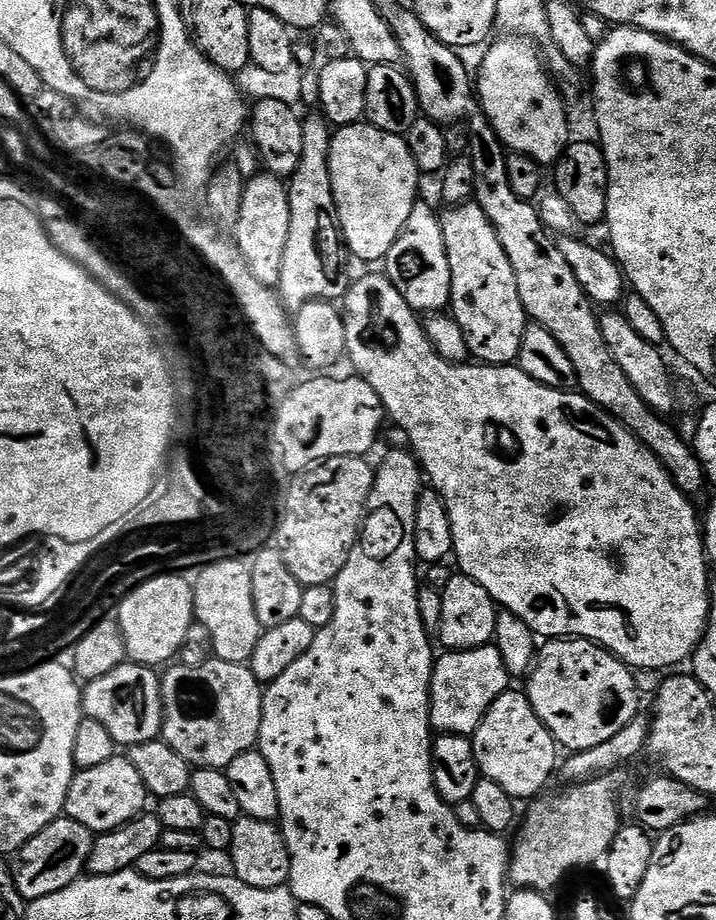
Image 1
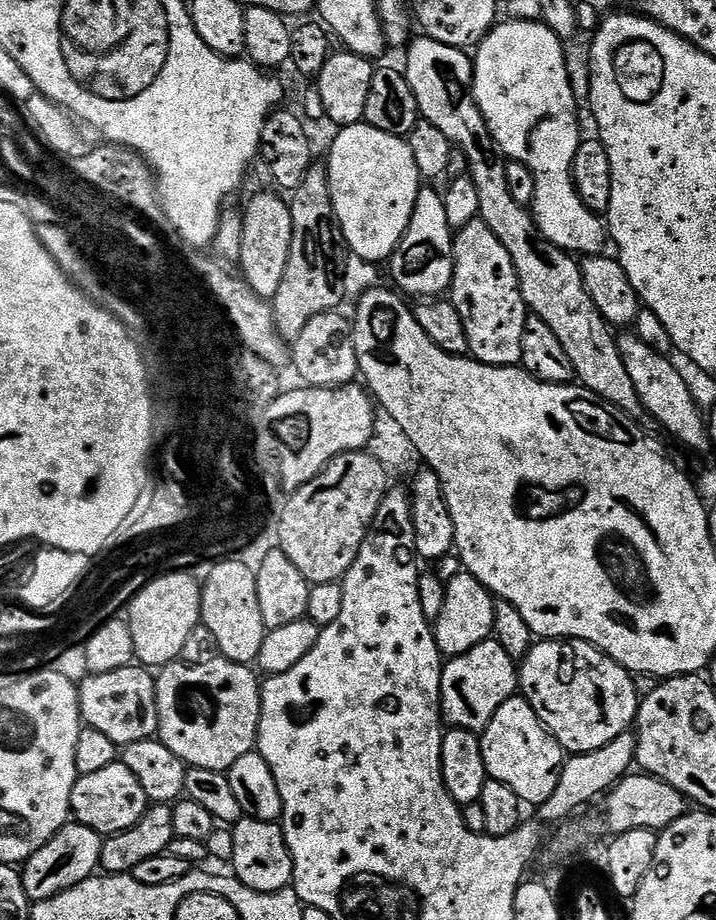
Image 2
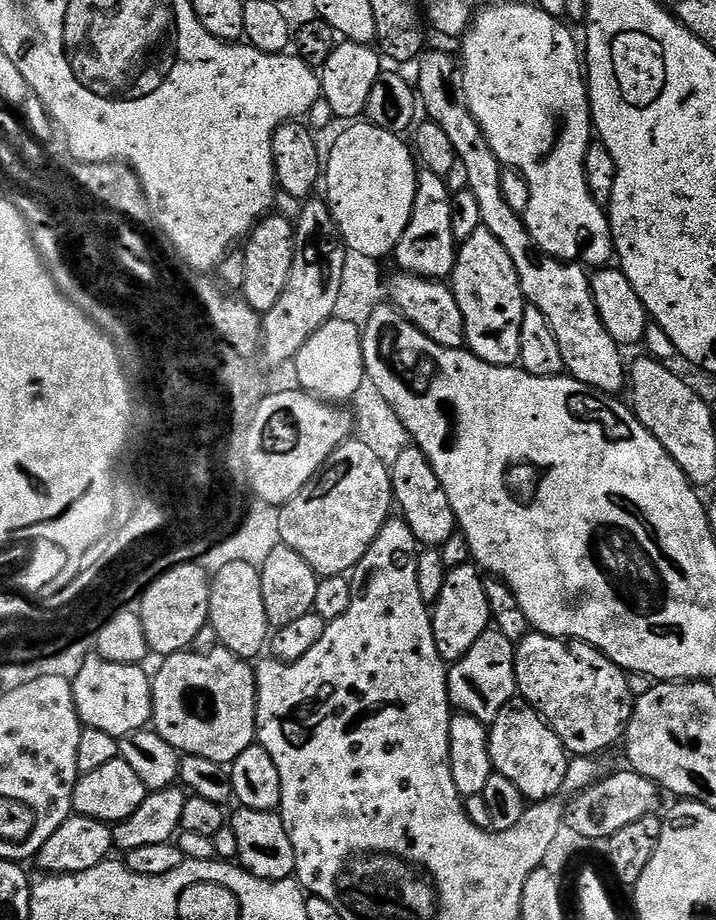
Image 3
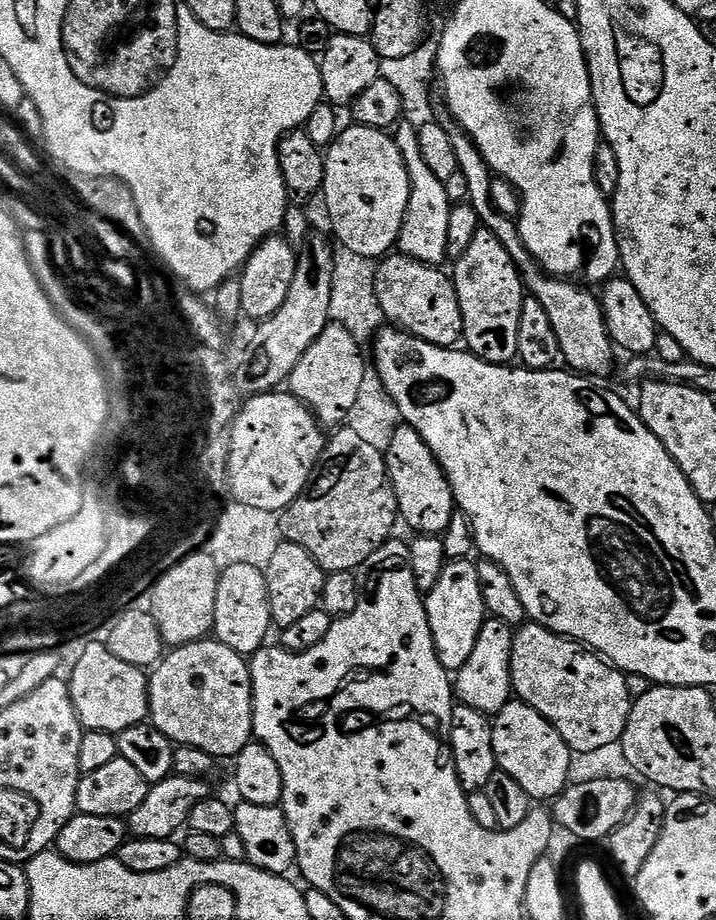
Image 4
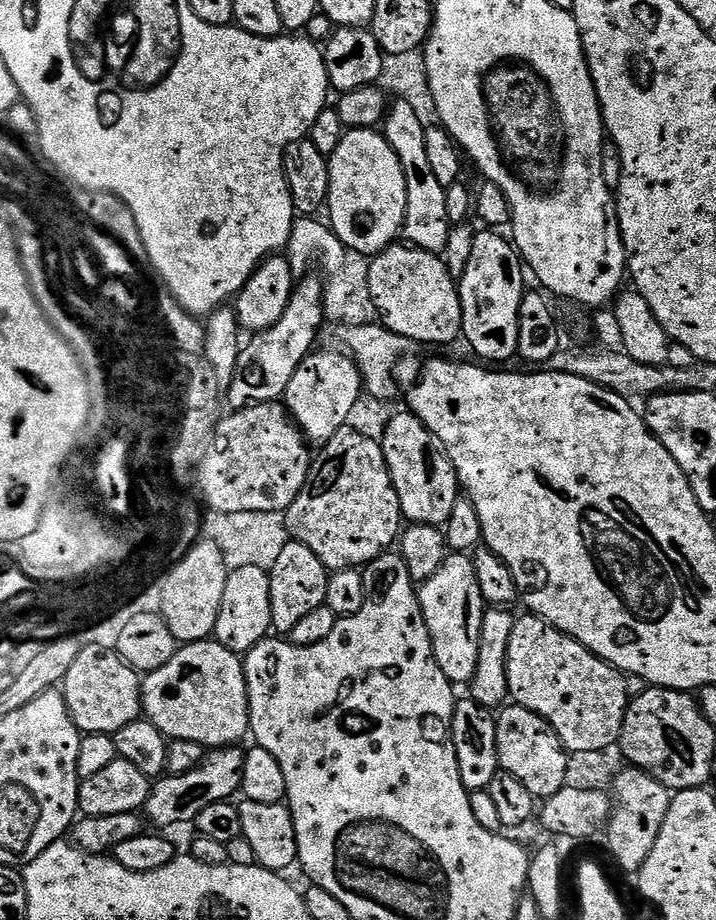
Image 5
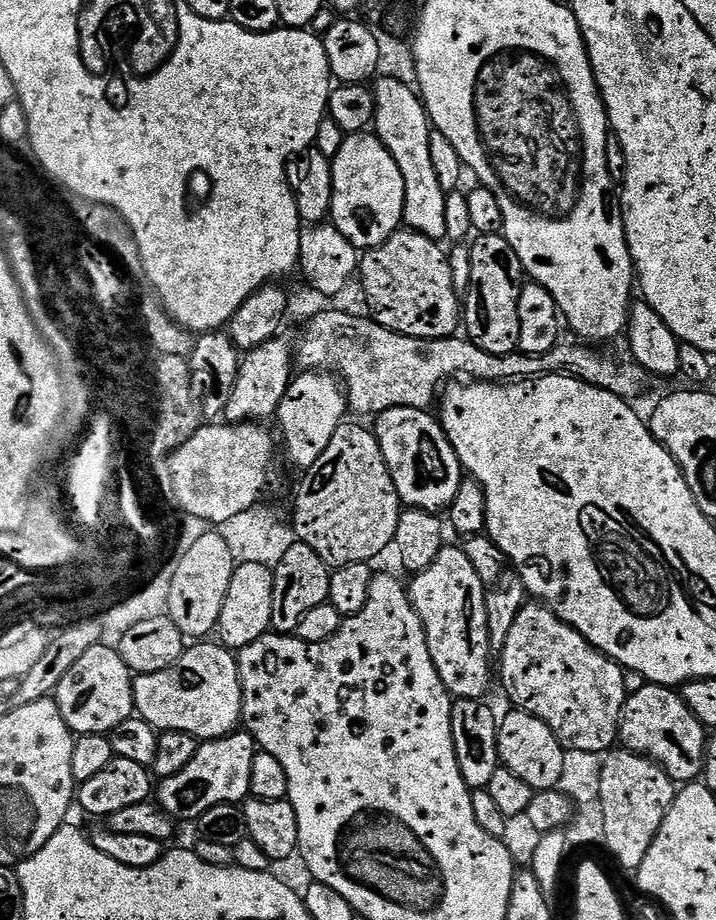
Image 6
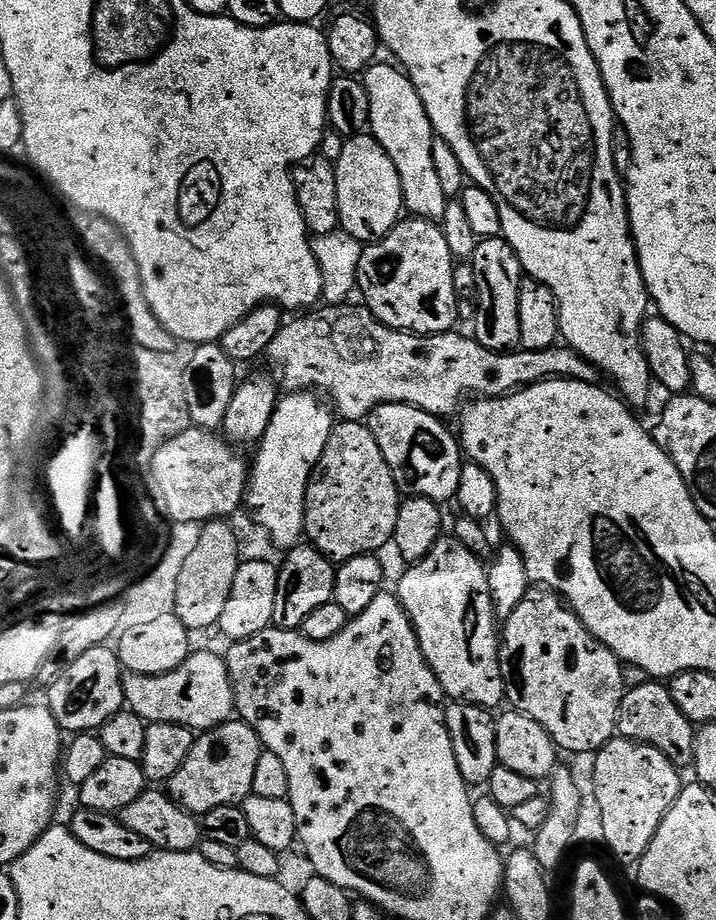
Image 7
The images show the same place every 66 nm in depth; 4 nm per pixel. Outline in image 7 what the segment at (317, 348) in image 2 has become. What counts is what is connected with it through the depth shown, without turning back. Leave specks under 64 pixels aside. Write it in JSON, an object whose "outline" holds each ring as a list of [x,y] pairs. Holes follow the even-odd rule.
{"outline":[[[294,392],[279,397],[270,426],[258,442],[256,461],[250,464],[246,504],[277,549],[291,550],[301,543],[308,479],[326,450],[333,427],[333,409],[319,395]]]}

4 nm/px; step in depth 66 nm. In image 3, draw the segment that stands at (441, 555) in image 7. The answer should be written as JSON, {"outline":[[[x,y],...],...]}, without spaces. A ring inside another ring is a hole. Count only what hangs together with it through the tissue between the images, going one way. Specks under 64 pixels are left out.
{"outline":[[[469,562],[448,570],[448,577],[442,586],[442,594],[438,594],[436,603],[430,612],[434,642],[438,646],[438,654],[446,662],[461,660],[470,650],[470,646],[478,642],[480,635],[489,631],[492,615],[490,614],[490,602],[486,598],[484,582],[485,577],[475,563]]]}

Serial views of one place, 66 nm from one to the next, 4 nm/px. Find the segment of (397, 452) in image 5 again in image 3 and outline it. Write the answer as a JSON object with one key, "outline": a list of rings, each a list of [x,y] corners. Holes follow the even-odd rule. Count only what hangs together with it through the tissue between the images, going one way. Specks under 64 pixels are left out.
{"outline":[[[409,446],[402,450],[390,471],[395,507],[410,526],[417,545],[439,549],[451,536],[457,535],[458,525],[454,510],[450,506],[450,498],[446,498],[446,490],[442,490],[442,482],[438,482],[434,466],[430,466],[426,454],[422,454],[420,448]]]}

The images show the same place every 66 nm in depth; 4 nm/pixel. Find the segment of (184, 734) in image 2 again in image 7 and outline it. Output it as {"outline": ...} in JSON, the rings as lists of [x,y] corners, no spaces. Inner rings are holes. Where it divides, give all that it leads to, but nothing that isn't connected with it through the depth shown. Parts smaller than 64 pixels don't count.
{"outline":[[[208,650],[189,653],[186,662],[165,675],[125,673],[124,698],[127,707],[151,724],[185,725],[195,732],[217,728],[235,713],[232,679],[225,657]]]}

